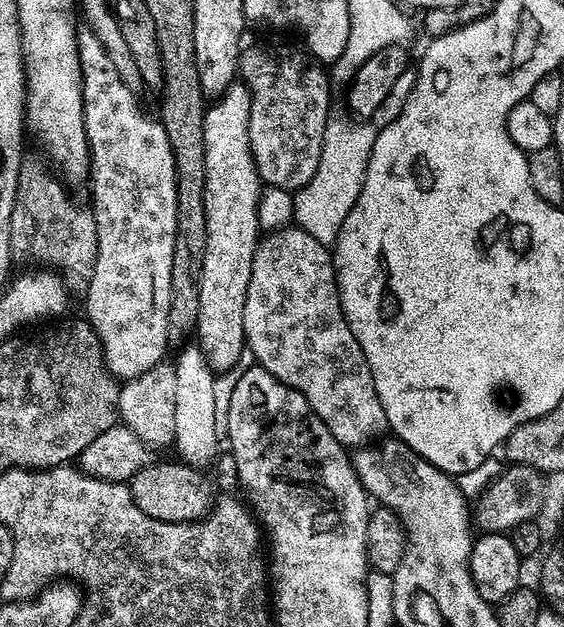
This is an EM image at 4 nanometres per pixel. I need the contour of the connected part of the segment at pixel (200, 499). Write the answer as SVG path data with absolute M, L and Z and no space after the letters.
M151 462L130 478L128 484L130 494L137 507L161 522L198 521L207 516L213 508L214 487L209 478L206 479L195 466L183 462L157 463Z

